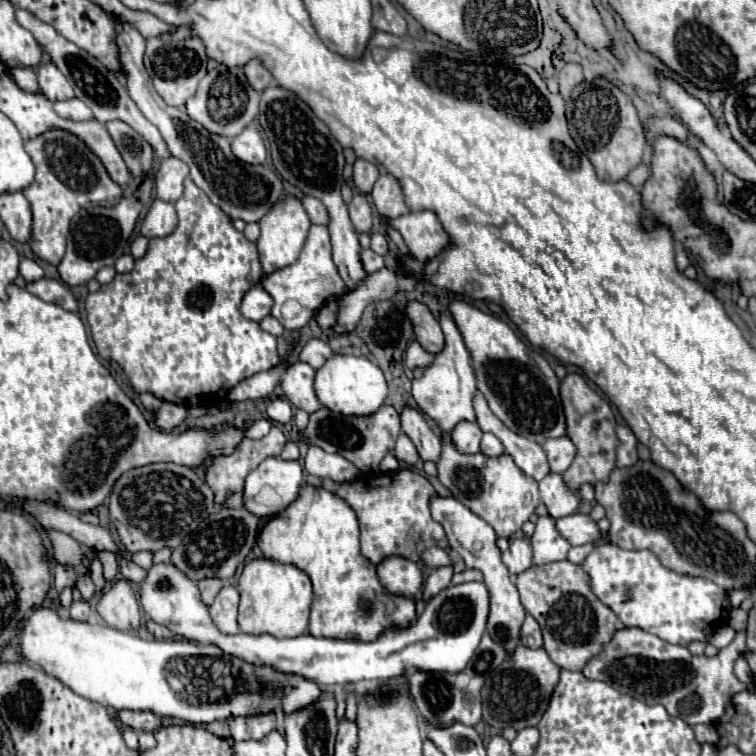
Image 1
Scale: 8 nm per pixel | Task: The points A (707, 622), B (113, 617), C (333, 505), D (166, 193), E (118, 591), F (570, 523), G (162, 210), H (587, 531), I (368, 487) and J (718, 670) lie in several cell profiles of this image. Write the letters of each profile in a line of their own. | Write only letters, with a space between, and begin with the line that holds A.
A
B E
C
D
F H
G
I
J

